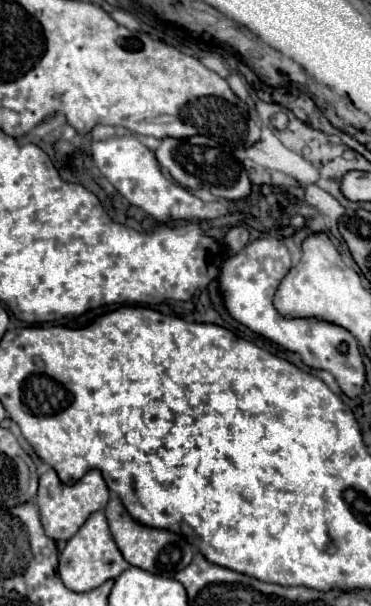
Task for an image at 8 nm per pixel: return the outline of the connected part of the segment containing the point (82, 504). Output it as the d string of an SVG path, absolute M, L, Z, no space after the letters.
M48 470L40 476L36 504L40 510L40 520L42 520L46 536L52 540L70 540L92 512L106 508L108 486L98 470L90 470L88 474L84 474L84 478L78 480L74 486L62 484L58 474L54 470Z

